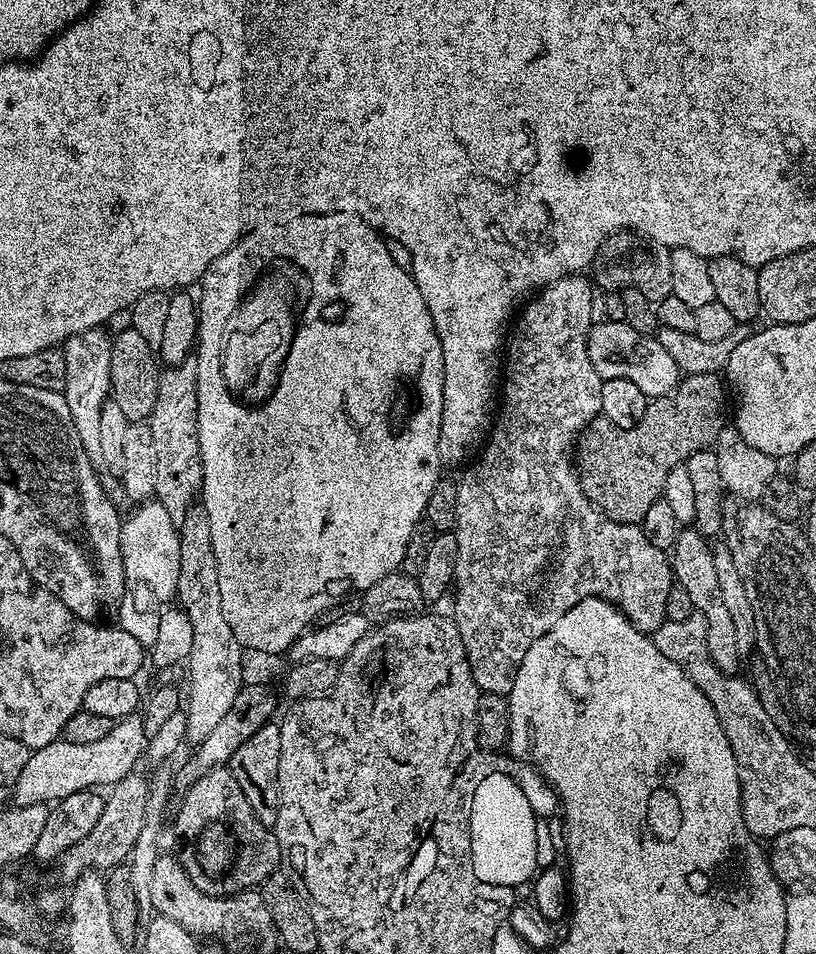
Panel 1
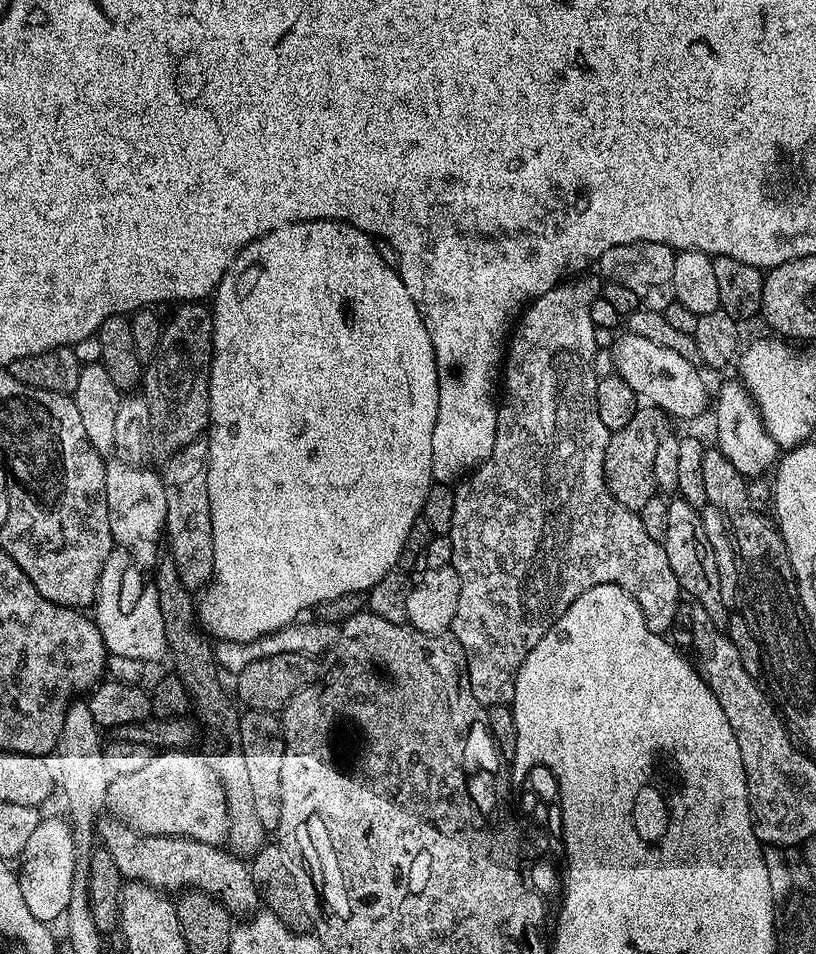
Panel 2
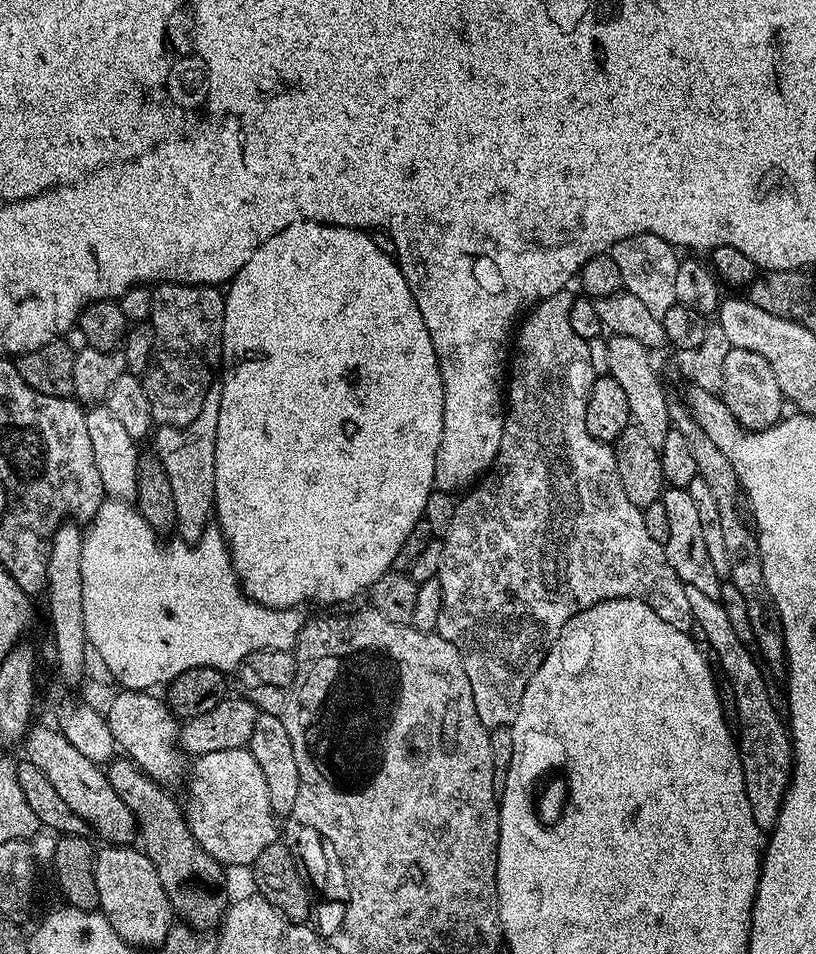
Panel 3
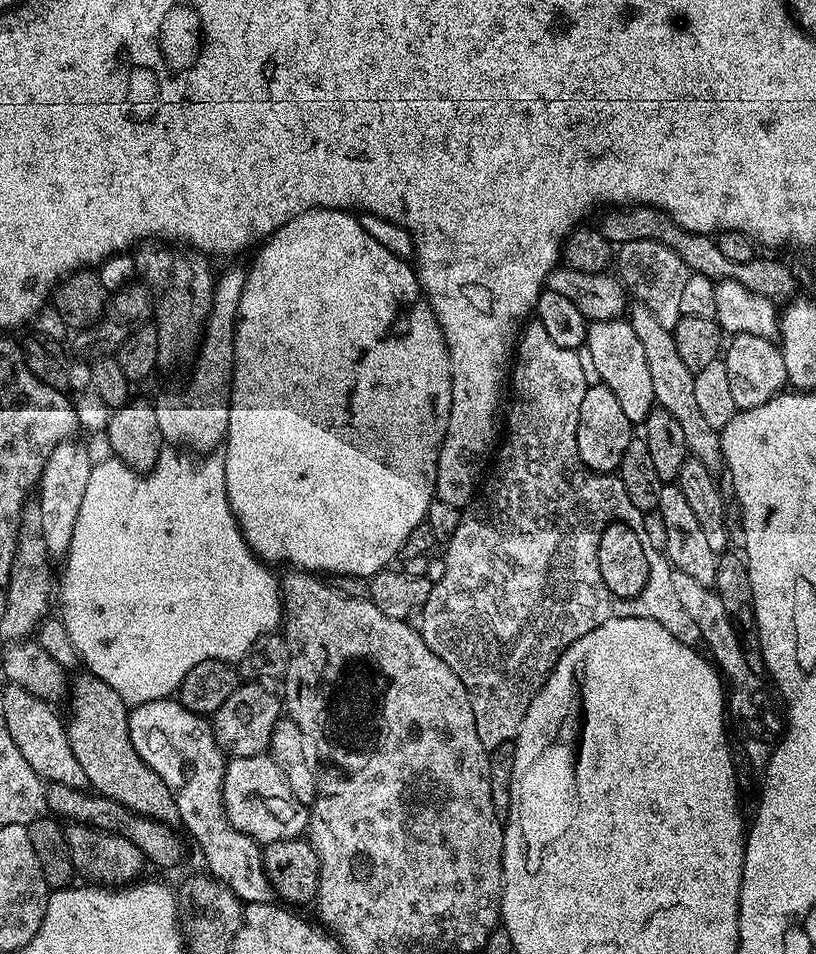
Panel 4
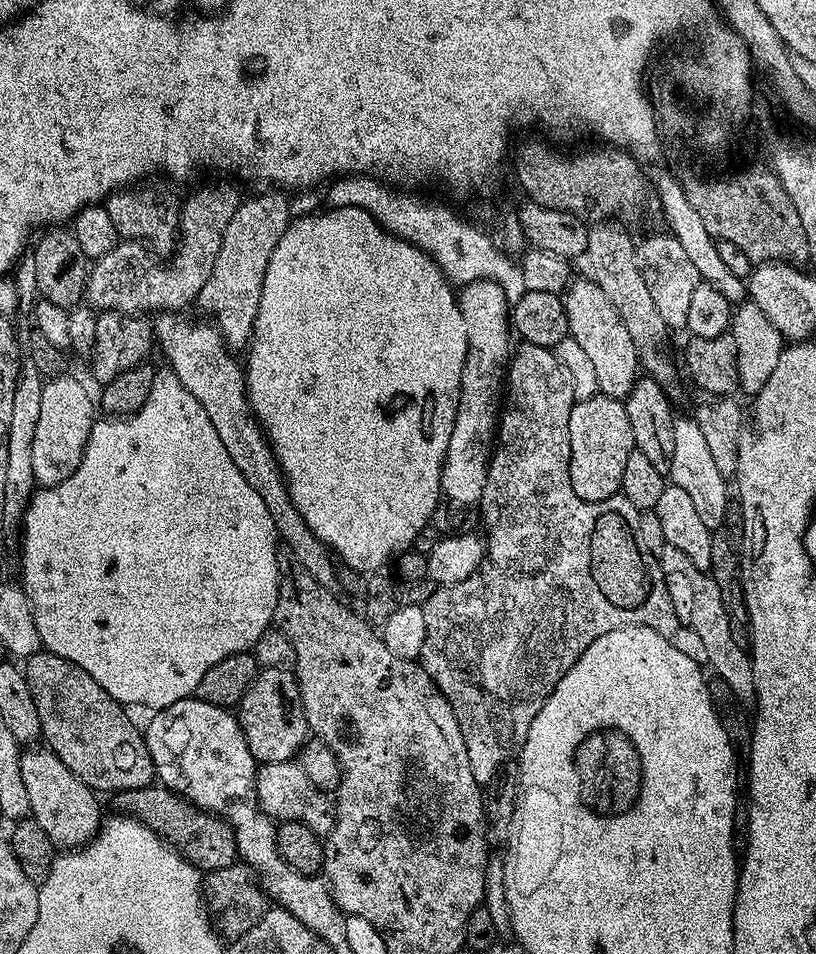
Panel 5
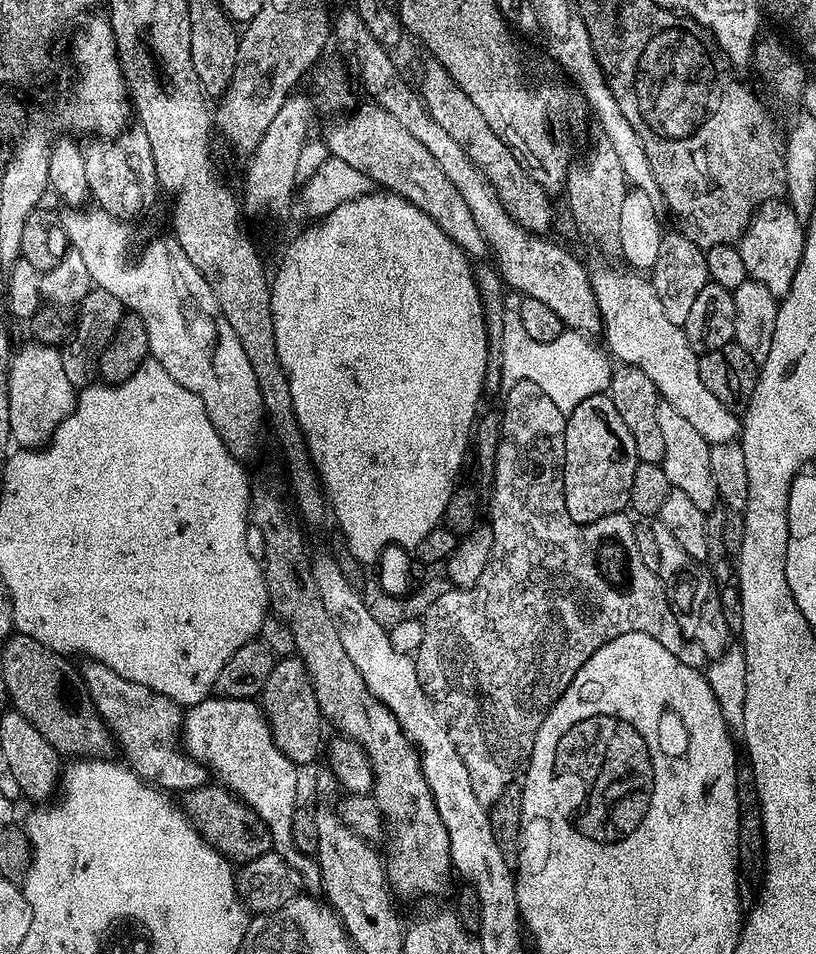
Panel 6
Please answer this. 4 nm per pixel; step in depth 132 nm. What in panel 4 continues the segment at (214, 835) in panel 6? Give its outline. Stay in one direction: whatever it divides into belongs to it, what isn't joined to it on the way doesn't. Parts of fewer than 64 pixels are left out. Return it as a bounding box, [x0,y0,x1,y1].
[44,784,184,868]

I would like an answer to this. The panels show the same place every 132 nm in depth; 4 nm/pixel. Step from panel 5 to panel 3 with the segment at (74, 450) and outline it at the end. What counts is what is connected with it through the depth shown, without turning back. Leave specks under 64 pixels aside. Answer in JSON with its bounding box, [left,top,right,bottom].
[46,522,88,683]

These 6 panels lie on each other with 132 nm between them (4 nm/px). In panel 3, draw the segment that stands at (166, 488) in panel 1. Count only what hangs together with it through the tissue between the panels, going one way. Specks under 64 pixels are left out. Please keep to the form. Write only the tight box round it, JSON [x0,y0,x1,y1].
[142,283,224,428]

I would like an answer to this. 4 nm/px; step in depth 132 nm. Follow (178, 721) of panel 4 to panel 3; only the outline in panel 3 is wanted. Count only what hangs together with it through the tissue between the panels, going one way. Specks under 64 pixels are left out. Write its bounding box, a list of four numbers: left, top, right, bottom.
[106,690,186,782]

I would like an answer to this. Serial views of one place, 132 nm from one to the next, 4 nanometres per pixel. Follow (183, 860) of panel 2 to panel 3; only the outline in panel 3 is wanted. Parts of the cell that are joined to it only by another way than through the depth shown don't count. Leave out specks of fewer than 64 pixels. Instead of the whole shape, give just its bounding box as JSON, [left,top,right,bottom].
[22,724,137,845]

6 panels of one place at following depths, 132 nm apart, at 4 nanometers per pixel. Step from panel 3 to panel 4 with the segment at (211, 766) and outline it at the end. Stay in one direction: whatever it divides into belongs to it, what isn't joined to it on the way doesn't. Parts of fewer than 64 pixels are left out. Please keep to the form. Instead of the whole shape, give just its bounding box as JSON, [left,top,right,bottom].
[224,756,309,844]

